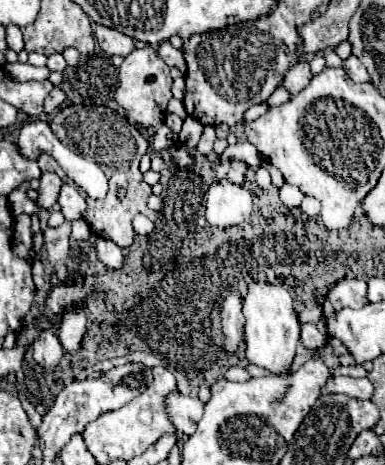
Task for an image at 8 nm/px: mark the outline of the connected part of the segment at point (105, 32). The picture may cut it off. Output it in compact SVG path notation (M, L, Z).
M93 23L93 35L97 39L97 43L101 45L101 49L107 53L107 55L121 55L121 57L127 57L133 49L135 49L135 41L111 27L105 27L105 25L99 25L99 23Z

